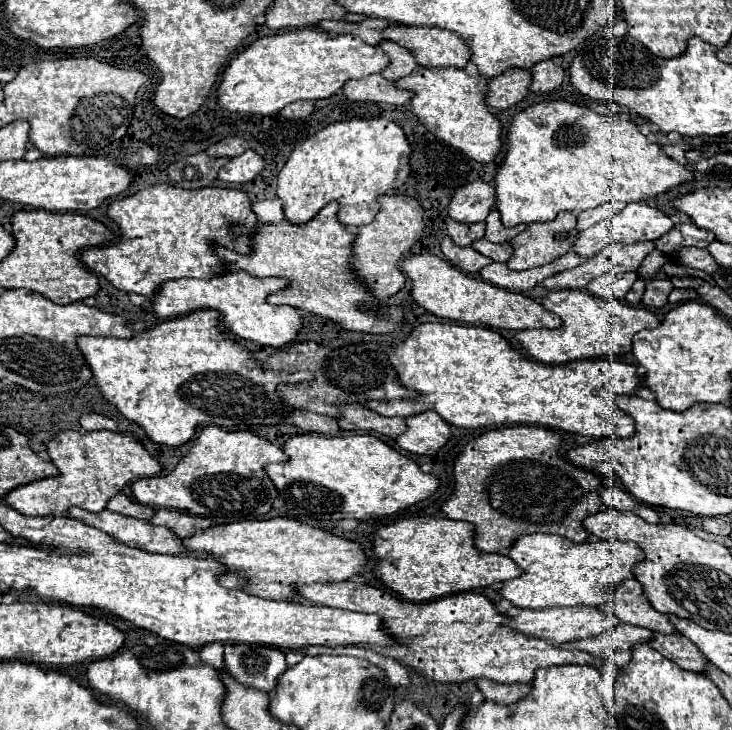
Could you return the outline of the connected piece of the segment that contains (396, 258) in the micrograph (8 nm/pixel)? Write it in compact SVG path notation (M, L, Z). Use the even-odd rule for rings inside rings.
M384 195L380 197L380 213L370 225L364 225L356 233L354 243L354 269L364 281L364 285L376 295L378 299L386 299L396 295L404 283L406 277L400 269L400 263L404 259L404 253L412 249L416 243L424 237L424 209L420 203L408 195Z

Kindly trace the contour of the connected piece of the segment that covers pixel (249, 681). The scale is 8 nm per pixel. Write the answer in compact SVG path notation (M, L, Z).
M228 643L224 651L228 673L242 685L260 691L274 691L278 677L288 669L286 657L276 647L248 647Z

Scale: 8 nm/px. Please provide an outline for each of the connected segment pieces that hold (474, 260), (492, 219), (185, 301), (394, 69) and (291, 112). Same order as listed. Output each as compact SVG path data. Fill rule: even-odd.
M444 237L444 241L442 241L442 253L446 255L446 259L454 267L458 267L464 273L478 273L482 267L492 263L492 259L484 257L482 253L478 253L472 247L458 247L450 237Z
M496 209L490 211L490 215L486 217L486 237L494 243L506 243L510 241L516 233L522 233L524 225L520 227L504 227L500 221L500 213Z
M228 271L228 273L212 277L212 279L178 279L178 281L164 283L162 291L154 297L154 311L156 311L158 317L166 319L166 317L180 317L180 315L186 315L186 313L192 313L192 311L198 311L198 309L216 309L216 311L222 313L222 321L224 321L224 325L230 333L234 333L242 339L254 341L258 345L280 349L280 347L292 343L302 329L302 317L294 307L276 307L276 305L270 305L266 301L268 295L272 295L276 291L282 291L286 287L288 287L288 279L280 279L280 277L258 279L258 277L254 277L246 271Z
M388 41L388 43L382 43L380 47L382 47L382 49L388 53L388 57L390 57L390 67L386 67L386 69L382 71L382 75L384 75L388 81L396 81L396 79L408 77L412 71L416 71L416 69L420 67L418 61L416 61L416 57L414 57L408 49L400 47L398 43Z
M294 101L294 103L286 105L280 113L286 119L304 119L312 113L312 109L314 109L314 101Z

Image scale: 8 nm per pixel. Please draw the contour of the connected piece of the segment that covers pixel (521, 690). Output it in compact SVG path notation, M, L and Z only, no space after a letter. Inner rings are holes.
M480 679L476 683L478 683L478 689L484 693L486 701L492 701L492 703L498 703L498 705L518 703L524 697L528 697L530 691L532 691L532 685L520 685L520 683L506 685L506 683L494 683L494 681L488 681L488 679Z

